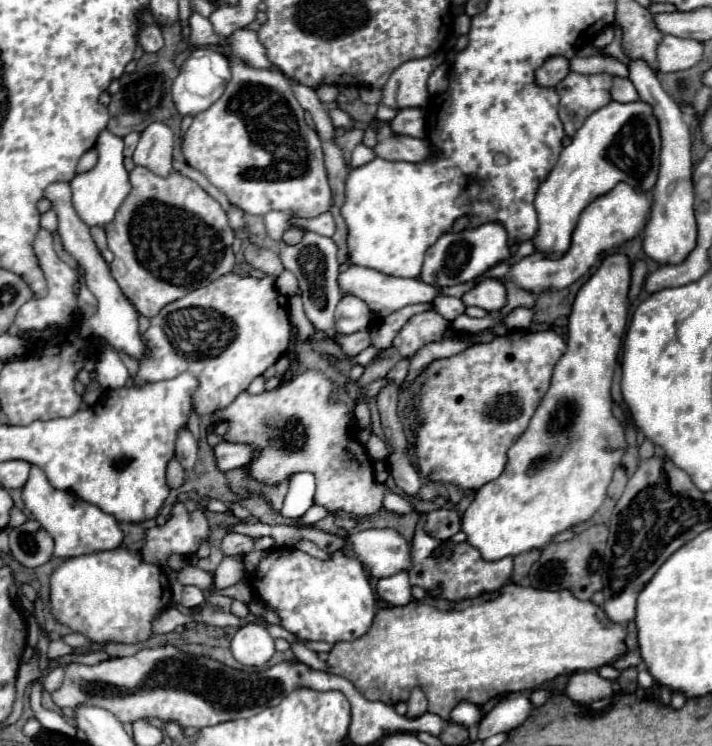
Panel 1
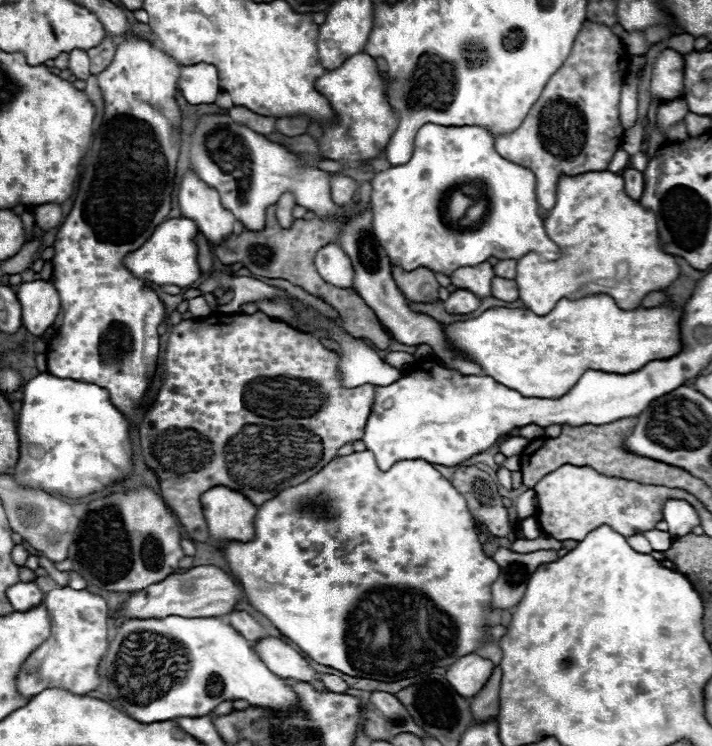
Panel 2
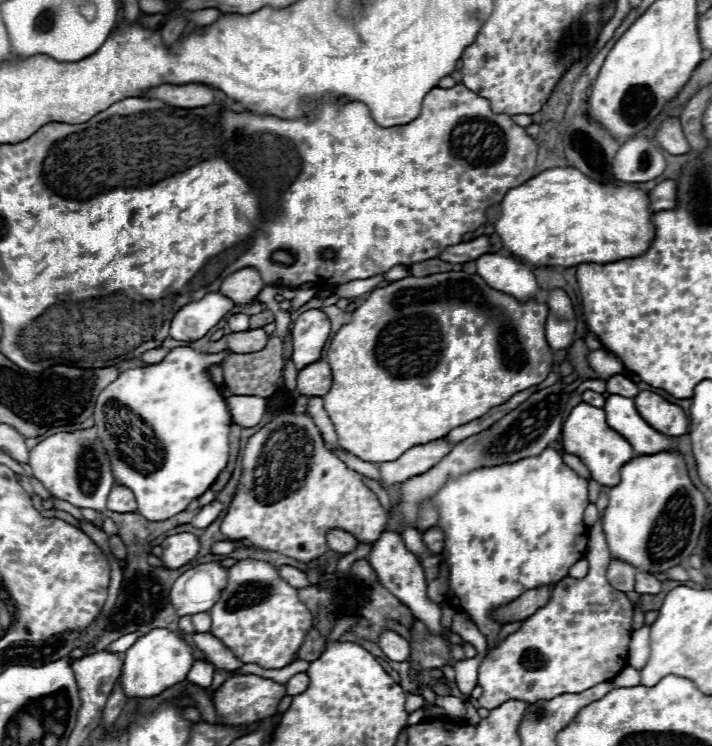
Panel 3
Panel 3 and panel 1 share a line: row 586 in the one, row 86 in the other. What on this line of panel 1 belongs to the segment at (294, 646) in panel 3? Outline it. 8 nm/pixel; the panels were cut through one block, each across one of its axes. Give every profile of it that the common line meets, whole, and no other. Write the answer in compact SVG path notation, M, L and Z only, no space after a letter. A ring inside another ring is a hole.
M228 56L228 62L230 62L230 72L232 72L232 78L230 82L226 84L226 90L222 92L222 96L204 112L196 114L190 128L186 130L184 134L184 142L182 142L182 152L184 152L184 158L186 162L200 170L218 190L222 190L228 200L236 206L240 206L246 214L260 214L264 216L266 212L270 210L290 210L294 212L296 216L300 218L314 218L322 212L328 212L332 210L332 192L330 192L330 184L328 184L328 178L326 178L326 168L324 168L324 154L322 154L322 142L316 134L316 130L312 130L306 120L304 120L304 108L298 104L292 88L290 88L290 78L278 70L272 70L272 68L250 68L244 60L234 60L234 56Z

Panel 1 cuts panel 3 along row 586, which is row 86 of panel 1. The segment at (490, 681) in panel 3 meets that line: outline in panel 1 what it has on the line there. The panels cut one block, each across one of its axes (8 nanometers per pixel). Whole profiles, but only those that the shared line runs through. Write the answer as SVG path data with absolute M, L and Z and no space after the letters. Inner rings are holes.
M570 72L562 82L556 84L560 96L558 116L562 120L568 138L584 124L584 120L598 108L612 102L612 74L576 74Z

